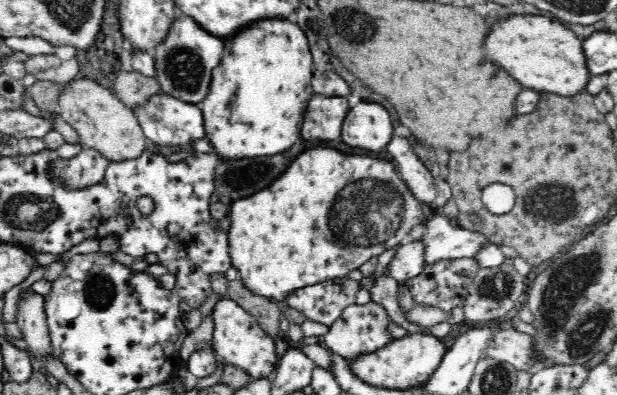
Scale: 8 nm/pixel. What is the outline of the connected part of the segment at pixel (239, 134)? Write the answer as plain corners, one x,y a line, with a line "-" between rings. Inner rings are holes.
290,22
256,23
246,32
225,40
226,52
219,67
212,76
211,88
200,102
208,138
214,154
224,160
242,160
256,156
274,156
288,150
300,136
300,126
306,111
306,104
315,92
313,87
313,59
309,52
307,38
298,26

